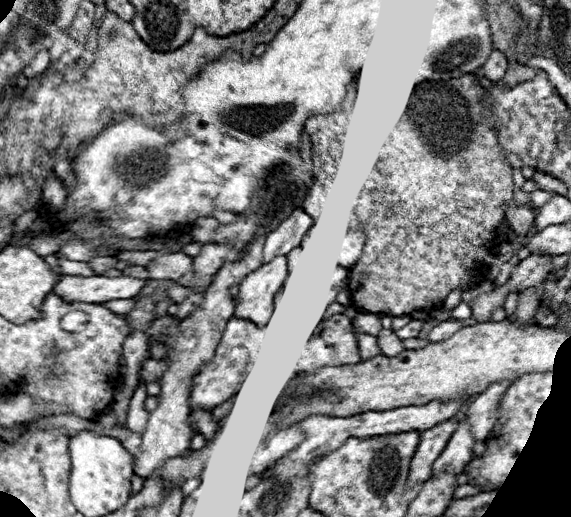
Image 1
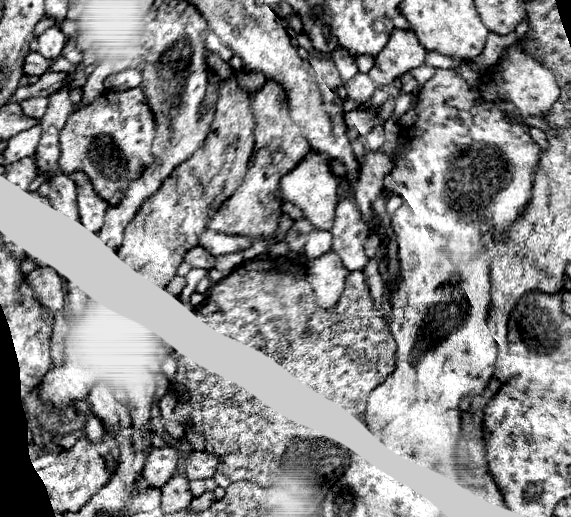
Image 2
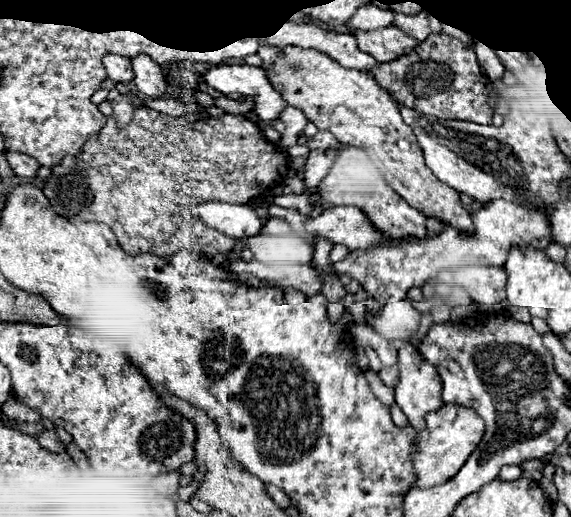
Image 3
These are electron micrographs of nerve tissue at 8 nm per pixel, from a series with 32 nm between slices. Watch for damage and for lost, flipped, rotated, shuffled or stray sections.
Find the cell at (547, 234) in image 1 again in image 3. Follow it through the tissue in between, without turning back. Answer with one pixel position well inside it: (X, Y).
(150, 81)

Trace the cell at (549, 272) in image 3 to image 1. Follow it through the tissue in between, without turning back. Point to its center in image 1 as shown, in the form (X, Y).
(101, 473)

